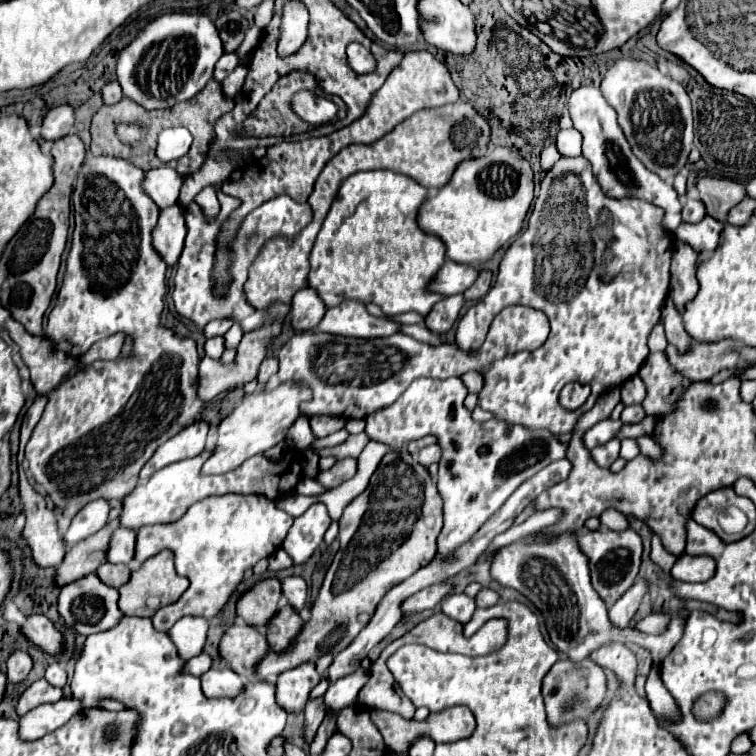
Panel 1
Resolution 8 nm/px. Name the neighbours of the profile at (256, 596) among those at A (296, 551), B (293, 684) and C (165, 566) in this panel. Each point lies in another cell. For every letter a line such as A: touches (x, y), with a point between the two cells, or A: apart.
A: apart
B: apart
C: apart

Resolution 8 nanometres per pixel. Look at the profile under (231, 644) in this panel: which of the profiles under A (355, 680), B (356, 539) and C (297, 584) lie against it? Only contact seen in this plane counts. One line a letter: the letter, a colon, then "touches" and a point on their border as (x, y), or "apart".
A: apart
B: touches (262, 657)
C: apart

